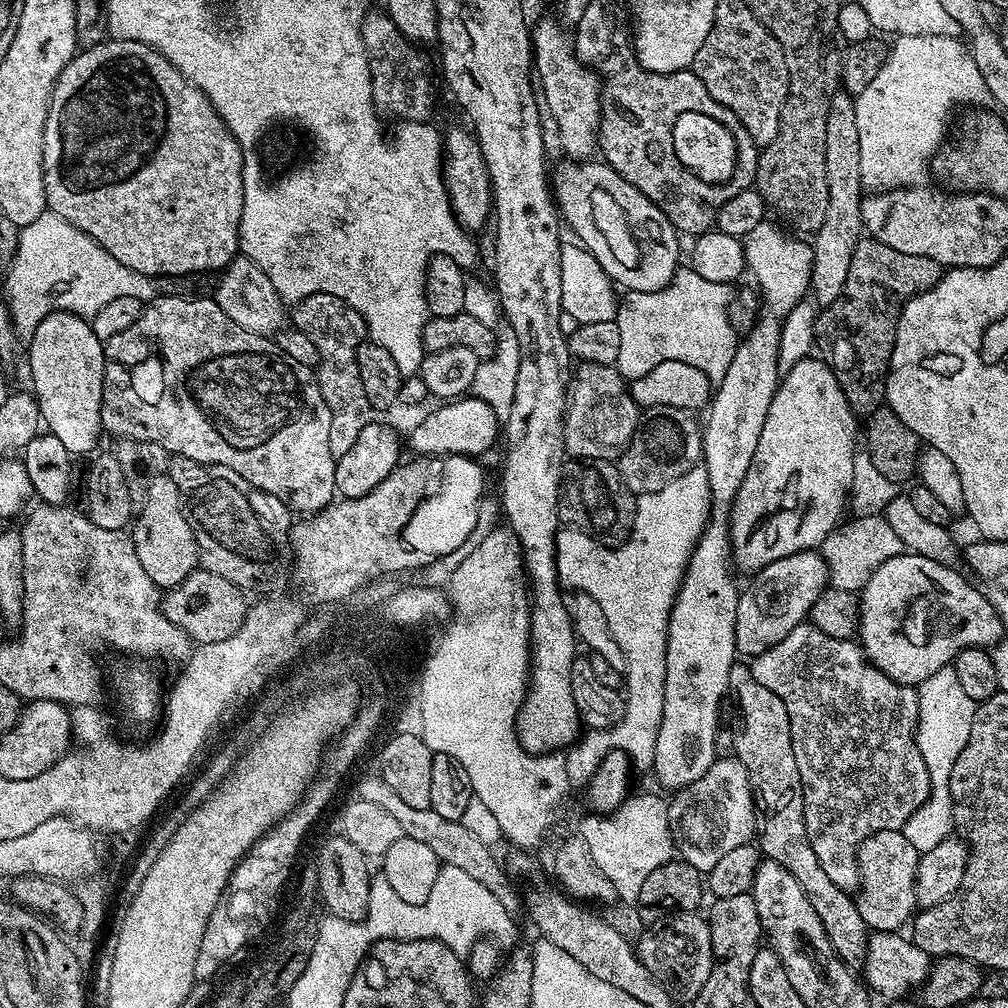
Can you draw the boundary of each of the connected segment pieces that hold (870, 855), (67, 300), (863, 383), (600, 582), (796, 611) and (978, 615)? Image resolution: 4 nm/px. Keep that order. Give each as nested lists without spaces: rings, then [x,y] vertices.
[[[883,828],[860,841],[856,851],[856,861],[860,871],[860,883],[854,899],[862,922],[873,933],[900,932],[913,919],[917,911],[916,867],[920,861],[920,852],[910,842],[906,842],[903,831],[895,828]]]
[[[45,210],[34,218],[34,222],[23,225],[18,232],[16,257],[6,269],[8,276],[8,297],[6,303],[12,315],[12,325],[20,338],[31,338],[40,322],[51,312],[73,312],[76,316],[90,318],[102,310],[114,298],[138,298],[141,302],[151,302],[156,299],[158,289],[155,279],[151,276],[138,274],[138,270],[130,270],[130,266],[122,266],[118,258],[108,251],[102,250],[90,234],[78,230],[78,226],[70,226],[66,218]]]
[[[862,238],[858,246],[854,246],[854,254],[850,258],[850,274],[846,274],[846,286],[842,286],[842,294],[838,294],[834,302],[819,309],[814,344],[818,350],[820,347],[819,355],[825,364],[831,366],[832,373],[838,378],[842,394],[846,394],[846,402],[857,417],[867,417],[885,403],[884,380],[888,376],[890,354],[894,350],[896,323],[904,304],[918,293],[934,287],[941,275],[942,266],[934,262],[934,258],[922,258],[922,254],[898,254],[898,250],[886,246],[886,242],[871,238]]]
[[[693,466],[674,478],[674,482],[666,482],[662,490],[636,496],[632,531],[616,546],[621,548],[608,548],[612,546],[567,526],[557,531],[556,573],[560,583],[565,589],[590,594],[590,598],[602,606],[606,622],[610,622],[610,634],[614,634],[622,649],[626,688],[628,684],[623,718],[612,728],[597,728],[589,731],[589,736],[581,735],[567,749],[564,765],[569,785],[587,785],[608,752],[625,752],[635,767],[637,764],[645,770],[651,769],[658,730],[662,726],[668,619],[680,579],[710,519],[711,509],[712,491],[706,470]]]
[[[819,551],[799,552],[778,558],[778,562],[770,562],[761,571],[751,577],[748,589],[739,593],[740,601],[736,607],[736,621],[734,622],[734,642],[736,643],[737,653],[755,654],[764,652],[770,646],[782,642],[794,626],[805,623],[808,620],[808,611],[814,606],[814,598],[824,588],[829,587],[827,563]]]
[[[903,554],[900,556],[892,557],[886,562],[882,562],[876,570],[869,576],[868,583],[858,592],[858,599],[860,602],[860,626],[858,629],[858,643],[864,650],[865,656],[875,668],[882,670],[882,674],[886,674],[894,682],[899,684],[911,684],[918,686],[926,678],[930,678],[930,674],[938,674],[943,672],[945,668],[951,665],[955,660],[957,654],[961,652],[963,648],[986,648],[991,649],[995,646],[999,640],[1001,634],[1003,634],[1002,626],[998,614],[996,613],[996,605],[991,599],[988,600],[967,580],[964,576],[959,576],[956,573],[955,567],[947,564],[939,564],[934,562],[930,558],[922,558],[921,556],[914,556],[911,554]]]

